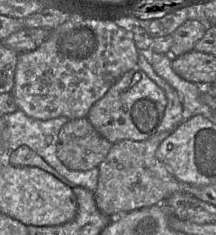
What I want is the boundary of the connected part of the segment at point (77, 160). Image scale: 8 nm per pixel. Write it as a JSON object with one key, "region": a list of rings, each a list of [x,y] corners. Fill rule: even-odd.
{"region":[[[84,117],[70,120],[60,129],[56,155],[68,169],[87,171],[106,158],[112,145]]]}

